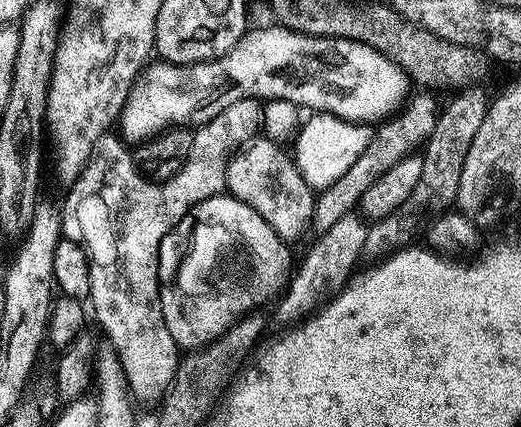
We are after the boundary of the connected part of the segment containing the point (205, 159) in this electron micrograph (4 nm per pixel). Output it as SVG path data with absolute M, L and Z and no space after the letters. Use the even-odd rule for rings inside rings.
M253 98L232 102L216 118L201 125L194 132L192 150L188 150L186 161L171 180L155 183L146 188L148 180L140 171L134 153L121 135L107 134L98 139L92 154L82 168L81 174L69 185L66 201L61 201L62 234L67 240L79 240L86 256L90 259L90 295L88 297L92 316L110 339L109 347L118 356L123 366L129 391L144 400L161 401L166 387L176 374L180 359L178 344L168 334L168 326L161 313L160 285L158 286L158 251L162 239L181 222L202 199L221 193L226 187L226 167L230 157L248 140L253 140L262 122L259 101Z

